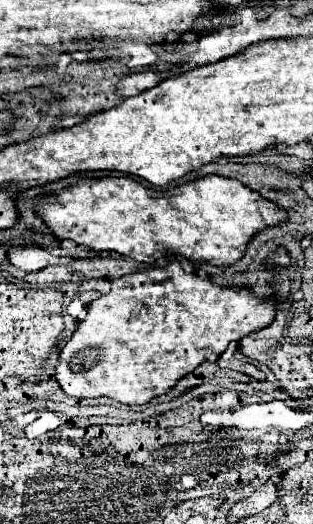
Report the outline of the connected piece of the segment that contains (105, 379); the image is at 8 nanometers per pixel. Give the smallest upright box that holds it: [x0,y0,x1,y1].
[56,262,276,404]

